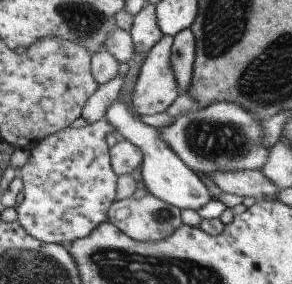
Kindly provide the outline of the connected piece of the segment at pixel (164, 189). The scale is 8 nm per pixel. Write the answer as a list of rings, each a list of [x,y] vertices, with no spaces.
[[[120,99],[115,101],[107,113],[107,119],[113,124],[114,128],[118,128],[120,138],[130,139],[144,149],[146,158],[141,174],[149,192],[182,210],[202,210],[206,204],[212,202],[213,197],[208,190],[208,186],[206,186],[206,182],[171,147],[169,131],[145,124],[140,120],[140,116],[135,113],[133,107],[130,109],[130,106],[127,106]]]

